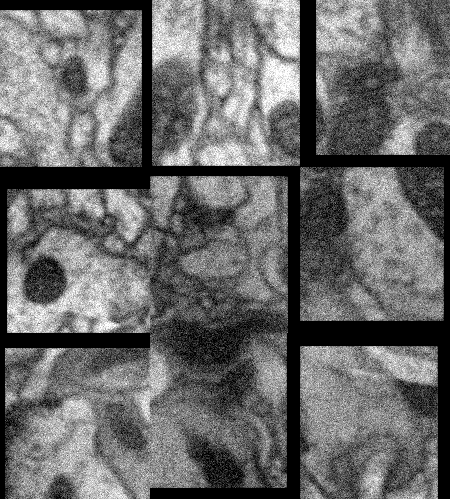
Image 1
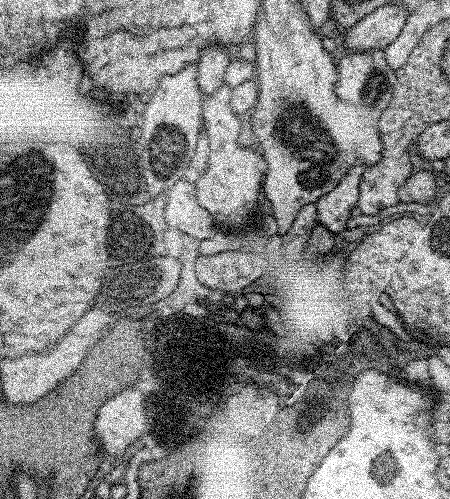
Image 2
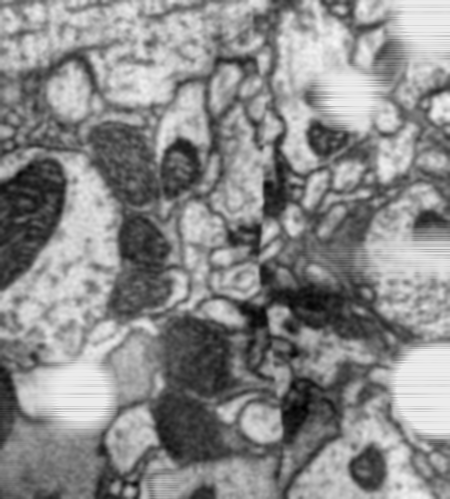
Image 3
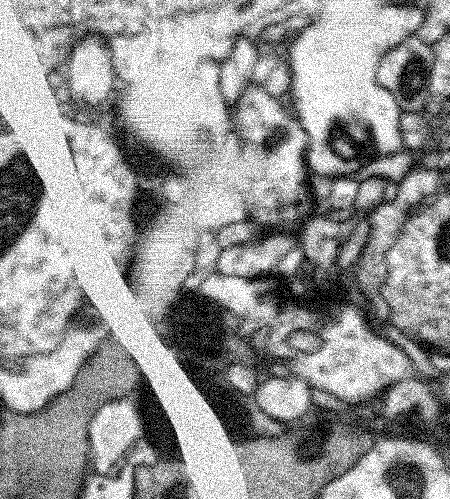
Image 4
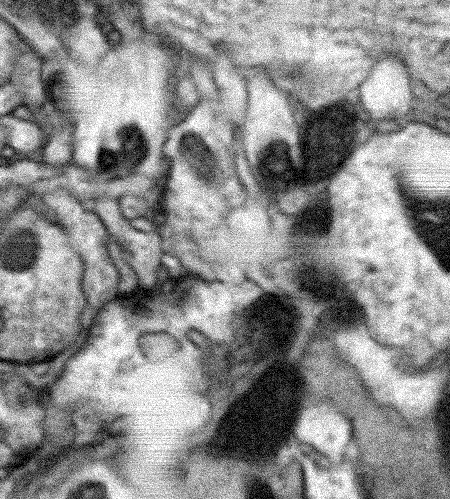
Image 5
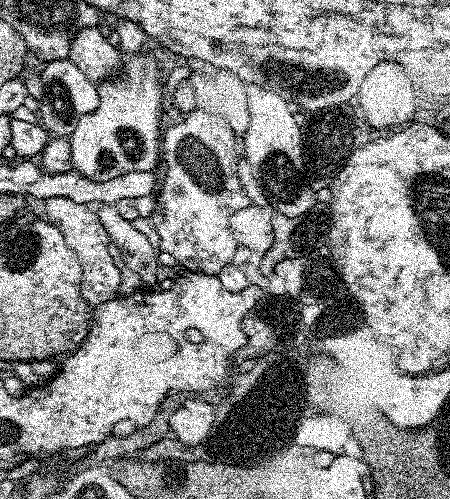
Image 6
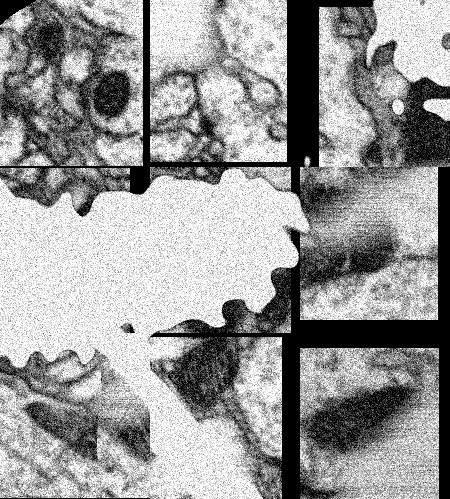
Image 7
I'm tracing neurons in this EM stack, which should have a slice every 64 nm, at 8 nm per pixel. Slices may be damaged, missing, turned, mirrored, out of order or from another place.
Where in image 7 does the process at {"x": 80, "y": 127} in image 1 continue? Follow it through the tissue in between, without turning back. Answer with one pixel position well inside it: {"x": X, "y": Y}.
{"x": 54, "y": 176}

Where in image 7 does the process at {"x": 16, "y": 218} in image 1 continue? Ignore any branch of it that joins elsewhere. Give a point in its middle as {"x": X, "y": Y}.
{"x": 75, "y": 64}

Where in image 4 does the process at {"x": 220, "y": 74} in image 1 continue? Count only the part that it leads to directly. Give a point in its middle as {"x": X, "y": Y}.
{"x": 278, "y": 83}

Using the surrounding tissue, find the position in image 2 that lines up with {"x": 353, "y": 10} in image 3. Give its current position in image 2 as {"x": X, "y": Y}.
{"x": 338, "y": 47}

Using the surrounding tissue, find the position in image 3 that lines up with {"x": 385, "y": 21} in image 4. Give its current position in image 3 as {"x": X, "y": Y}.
{"x": 363, "y": 9}

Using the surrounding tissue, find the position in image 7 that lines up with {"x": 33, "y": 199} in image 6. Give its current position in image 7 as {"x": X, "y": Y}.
{"x": 79, "y": 135}

